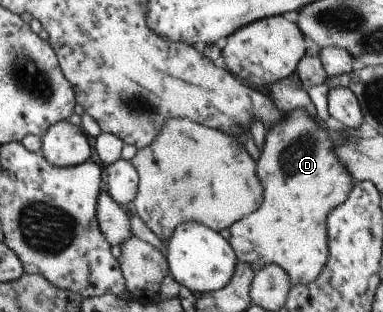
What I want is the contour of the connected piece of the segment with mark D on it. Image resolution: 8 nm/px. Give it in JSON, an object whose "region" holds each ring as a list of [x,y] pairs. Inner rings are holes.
{"region":[[[293,109],[285,112],[285,117],[267,128],[261,155],[257,160],[257,179],[263,185],[263,203],[261,207],[243,217],[241,221],[229,227],[229,245],[233,247],[239,262],[258,265],[279,265],[293,284],[311,282],[317,279],[328,259],[327,217],[329,213],[343,205],[354,186],[351,173],[343,167],[339,157],[335,155],[335,145],[343,141],[345,132],[342,126],[323,129],[323,121],[317,115],[309,115],[305,109]]]}

